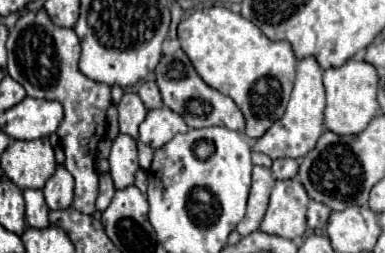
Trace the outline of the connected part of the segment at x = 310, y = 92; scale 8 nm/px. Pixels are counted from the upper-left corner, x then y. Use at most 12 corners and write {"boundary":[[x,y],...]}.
{"boundary":[[299,60],[285,114],[255,142],[271,160],[299,160],[323,126],[323,70]]}

